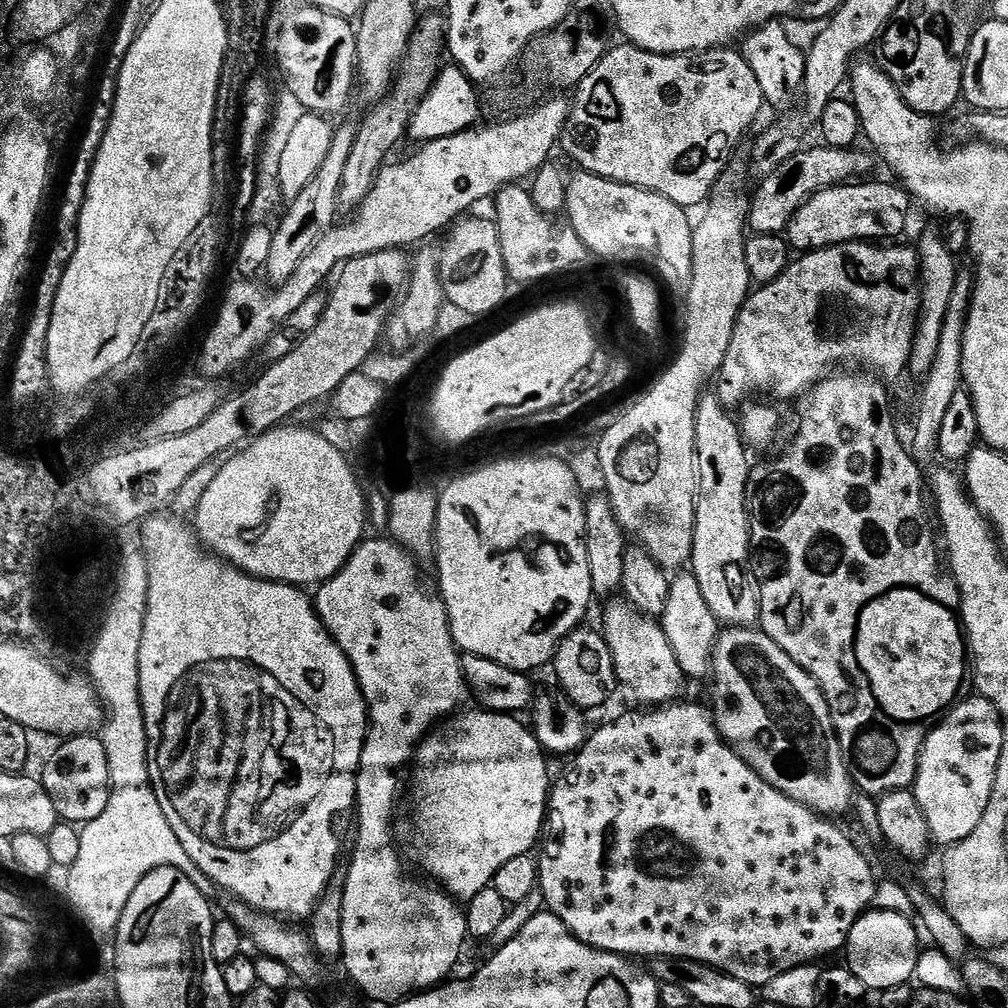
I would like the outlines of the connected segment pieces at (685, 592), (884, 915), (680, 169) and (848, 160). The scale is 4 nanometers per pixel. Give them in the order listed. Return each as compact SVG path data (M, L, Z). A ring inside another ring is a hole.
M685 574L669 583L662 627L670 642L670 650L674 650L674 658L678 658L678 666L682 666L685 677L707 677L713 667L716 639L720 636L722 628L710 606L706 606L706 598L702 598L702 586L698 586L695 576Z
M869 910L859 916L848 935L846 966L858 978L862 978L865 989L876 988L877 993L890 986L908 984L916 975L916 963L922 951L922 941L916 935L916 924L902 914Z
M620 42L620 45L609 47L608 53L586 74L586 78L574 89L576 101L573 99L568 114L568 125L564 128L562 148L572 155L576 162L576 168L598 174L607 180L622 182L630 186L645 188L651 192L662 194L670 198L670 202L678 202L686 210L692 210L695 204L703 205L712 192L712 187L718 182L718 178L724 173L730 161L733 159L732 151L740 144L740 139L752 128L752 123L760 116L760 111L765 111L766 105L762 86L758 86L758 78L754 78L754 70L739 51L731 52L731 47L710 48L707 52L694 52L691 54L665 54L662 52L647 52L637 48L635 44Z
M808 148L795 152L789 160L782 162L778 170L759 182L760 189L750 196L748 222L751 231L756 234L780 234L788 227L788 223L796 219L796 212L814 194L837 184L851 181L859 172L868 168L868 160L862 153L852 148ZM808 148L808 149L807 149Z

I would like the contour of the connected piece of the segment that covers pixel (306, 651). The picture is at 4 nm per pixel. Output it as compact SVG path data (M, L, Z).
M156 514L143 525L144 544L148 557L148 573L150 574L150 590L148 591L146 608L146 626L142 628L142 650L138 650L138 670L140 671L140 701L144 711L144 721L146 722L146 734L148 735L148 769L152 779L152 789L174 830L178 834L178 842L182 842L182 847L186 849L186 854L206 874L213 880L225 893L233 892L235 899L242 904L248 904L255 908L257 912L266 912L269 916L279 916L281 918L291 918L293 921L307 921L316 910L316 905L320 903L324 892L329 884L333 883L336 872L336 863L340 860L340 836L336 833L336 819L343 812L351 813L356 803L356 773L360 770L360 759L364 749L364 739L368 737L370 721L368 719L368 703L365 702L363 694L360 692L360 683L356 677L356 671L352 668L352 663L346 658L346 654L338 646L338 642L333 638L326 626L321 622L320 615L316 612L316 605L313 597L308 596L303 587L295 584L280 584L276 580L263 580L257 576L246 574L242 569L235 568L234 565L219 556L207 551L200 543L199 536L191 527L188 528L180 520L171 520L165 514Z

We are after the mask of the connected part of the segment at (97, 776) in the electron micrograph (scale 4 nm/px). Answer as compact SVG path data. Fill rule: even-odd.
M74 736L63 741L64 744L48 760L44 768L42 783L56 807L61 821L83 826L98 818L110 802L112 783L110 766L106 758L103 739L91 736Z

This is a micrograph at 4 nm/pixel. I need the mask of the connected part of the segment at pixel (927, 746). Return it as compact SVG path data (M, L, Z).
M976 694L973 697L973 700L961 699L929 731L920 751L914 791L918 806L922 806L922 814L926 814L928 832L940 846L962 842L962 838L978 827L982 813L986 811L986 802L990 802L990 790L994 790L994 770L998 770L998 758L1002 754L1002 730L1006 724L1000 719L1000 711L983 696Z

